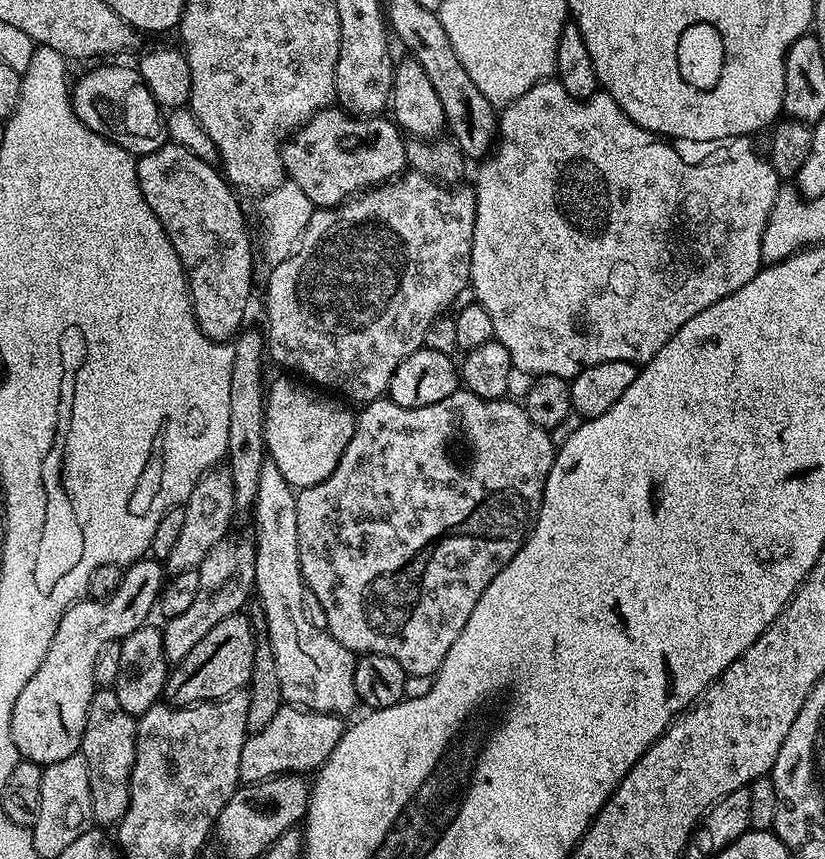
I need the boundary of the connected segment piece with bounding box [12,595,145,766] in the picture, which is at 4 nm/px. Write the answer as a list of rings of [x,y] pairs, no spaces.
[[[112,595],[105,596],[102,600],[77,600],[66,610],[66,614],[62,614],[62,622],[58,622],[58,630],[54,630],[54,642],[50,642],[50,650],[46,650],[46,658],[42,658],[42,666],[34,670],[34,678],[22,686],[18,702],[14,702],[12,741],[23,759],[47,766],[79,753],[86,714],[90,710],[90,698],[98,687],[94,678],[94,662],[98,658],[98,650],[106,646],[108,640],[123,640],[127,633],[138,630],[143,623],[145,621],[138,612],[120,612],[120,606]]]

